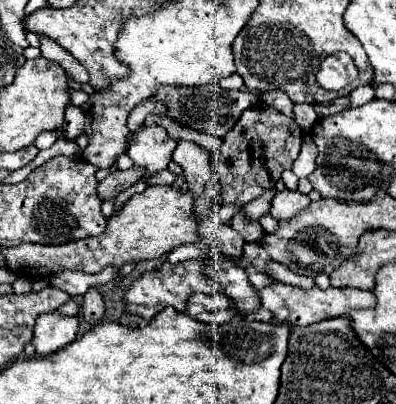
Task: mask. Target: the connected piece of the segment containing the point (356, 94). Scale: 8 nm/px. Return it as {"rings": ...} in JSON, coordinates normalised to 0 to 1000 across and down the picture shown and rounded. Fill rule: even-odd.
{"rings":[[[924,210],[924,215],[904,215],[904,220],[889,220],[884,235],[874,235],[874,245],[884,250],[889,265],[909,265],[909,260],[919,260],[919,255],[929,255],[929,250],[944,245],[944,220],[939,220],[934,210]]]}

